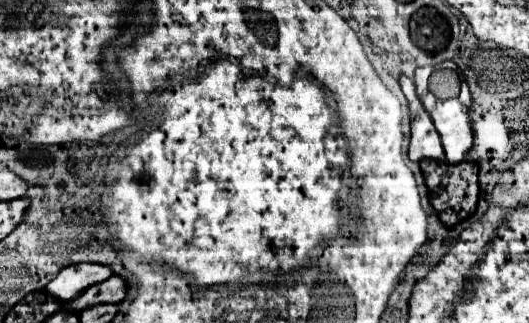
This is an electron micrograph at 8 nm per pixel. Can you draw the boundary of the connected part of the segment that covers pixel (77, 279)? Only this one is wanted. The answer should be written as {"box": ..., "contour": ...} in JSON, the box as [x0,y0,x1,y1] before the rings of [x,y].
{"box":[47,263,113,301],"contour":[[[79,263],[61,269],[61,273],[47,285],[47,291],[61,301],[73,301],[87,287],[101,283],[113,275],[111,267],[97,263]]]}

